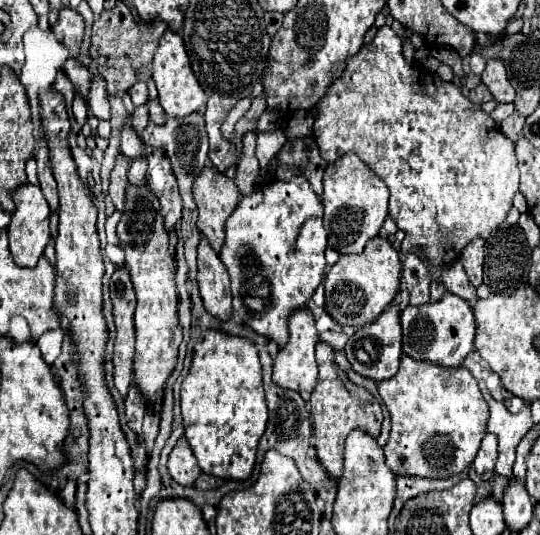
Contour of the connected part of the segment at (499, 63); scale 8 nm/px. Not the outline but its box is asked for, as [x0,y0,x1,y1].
[481,60,515,102]

